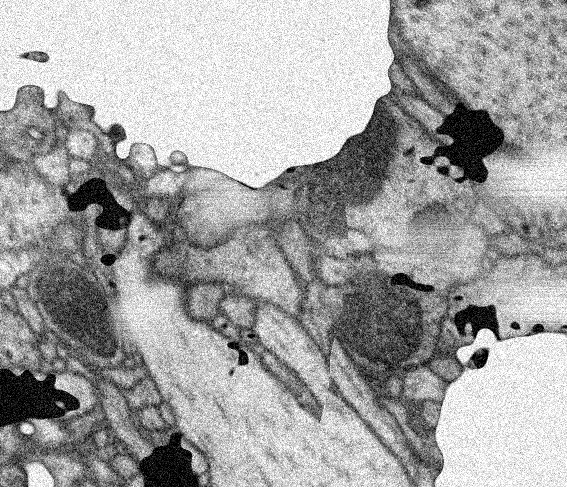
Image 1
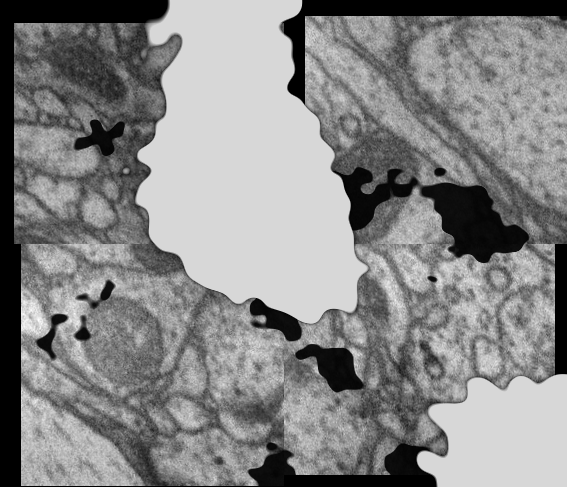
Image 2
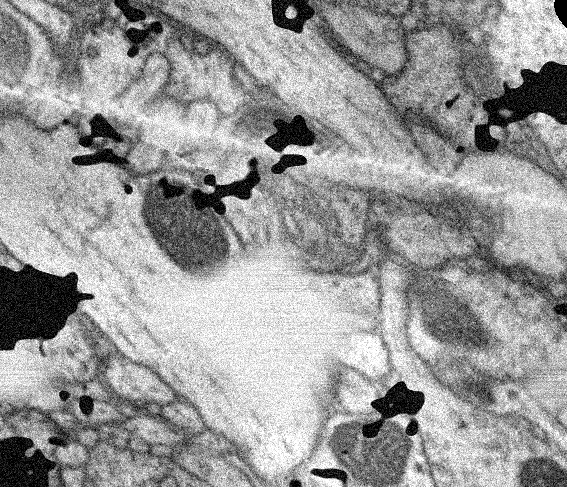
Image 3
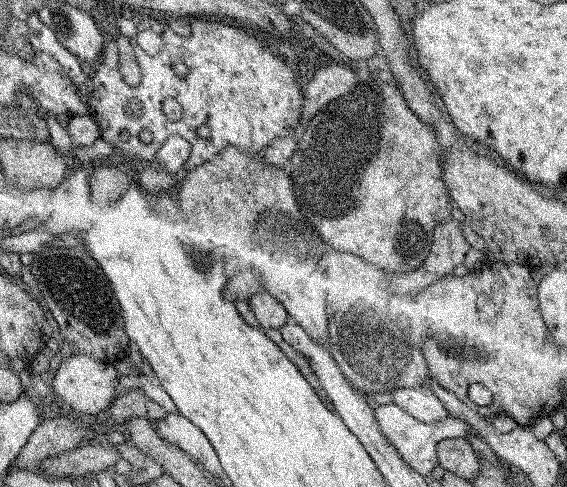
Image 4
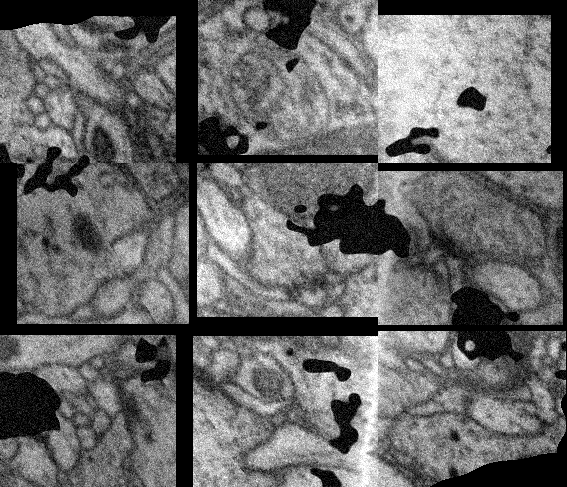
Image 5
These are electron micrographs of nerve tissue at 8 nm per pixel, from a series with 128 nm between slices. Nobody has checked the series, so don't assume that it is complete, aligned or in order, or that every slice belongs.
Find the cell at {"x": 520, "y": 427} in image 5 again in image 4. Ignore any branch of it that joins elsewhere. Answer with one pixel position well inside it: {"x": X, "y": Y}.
{"x": 423, "y": 404}

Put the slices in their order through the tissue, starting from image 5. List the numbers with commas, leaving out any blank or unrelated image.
5, 2, 1, 4, 3

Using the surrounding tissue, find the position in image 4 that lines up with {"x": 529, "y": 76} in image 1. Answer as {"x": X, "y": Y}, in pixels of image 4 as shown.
{"x": 507, "y": 85}

